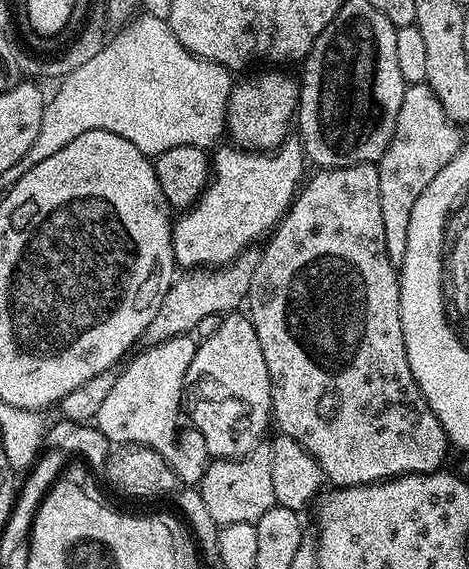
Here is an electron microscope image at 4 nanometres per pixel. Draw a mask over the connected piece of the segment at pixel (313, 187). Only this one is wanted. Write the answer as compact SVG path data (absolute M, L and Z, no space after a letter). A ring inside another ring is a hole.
M375 163L356 164L355 166L336 166L333 168L322 168L317 171L318 175L314 179L307 181L305 185L298 191L298 197L294 199L286 215L282 217L281 222L274 227L269 235L268 241L261 247L260 264L256 264L256 273L252 275L252 284L248 295L248 317L250 322L256 328L256 332L260 336L260 348L264 352L264 364L268 364L268 376L270 377L270 395L274 401L274 409L272 411L272 422L275 427L279 426L281 433L303 446L308 453L313 456L322 469L323 475L327 479L330 478L335 487L339 486L363 486L364 484L372 484L373 482L386 482L389 478L399 478L401 474L432 474L435 470L443 469L446 458L446 450L448 451L448 439L444 428L440 424L440 420L436 418L436 412L432 412L432 408L428 404L428 400L424 400L424 396L420 392L420 388L416 384L416 380L412 376L412 368L408 364L408 348L404 348L404 328L401 324L400 316L400 284L398 283L399 271L396 269L396 263L388 256L388 244L384 240L384 216L380 212L380 176L378 175L378 167Z

